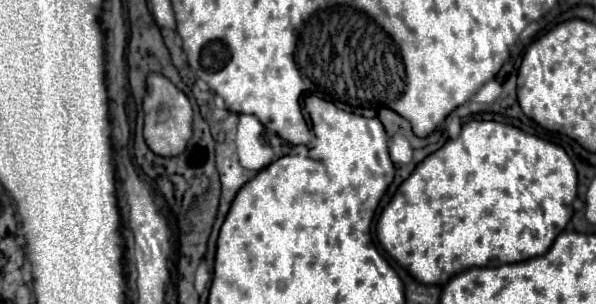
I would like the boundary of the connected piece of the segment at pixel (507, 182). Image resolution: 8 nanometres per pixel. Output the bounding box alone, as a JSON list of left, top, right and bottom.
[376,120,576,286]

